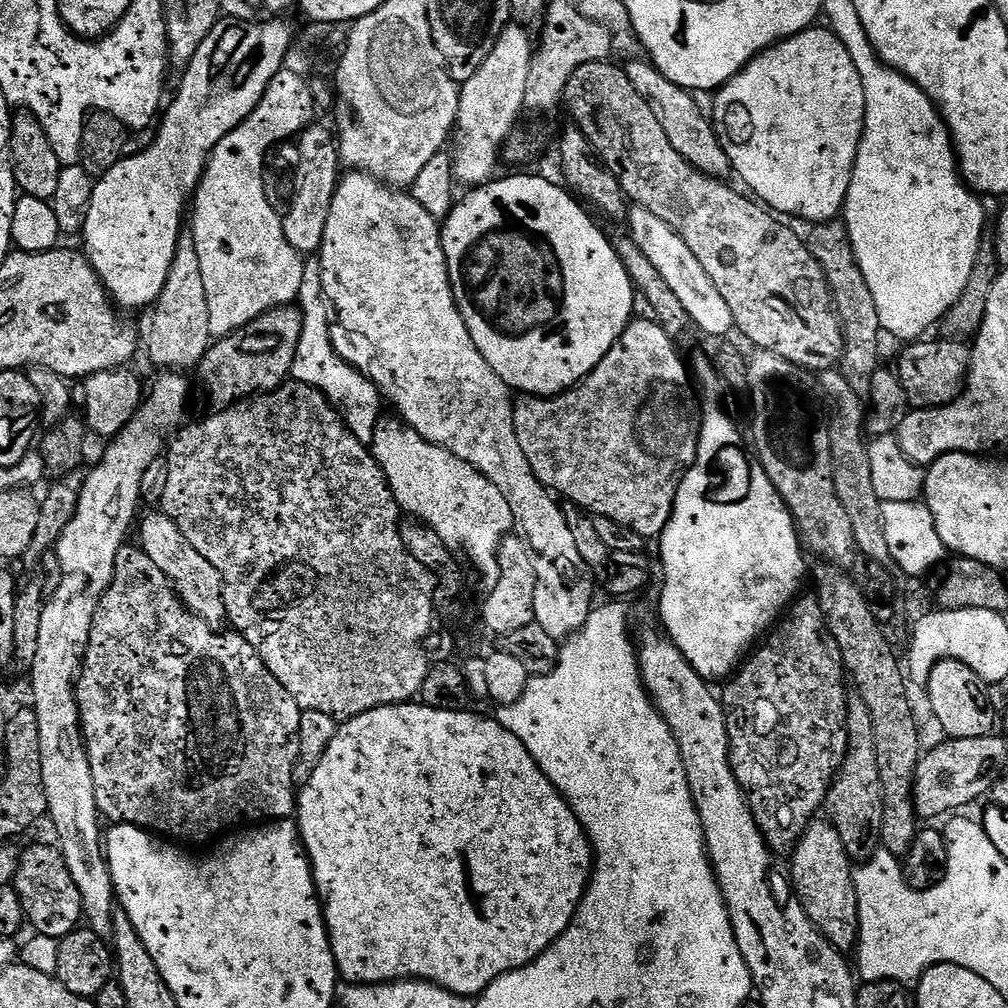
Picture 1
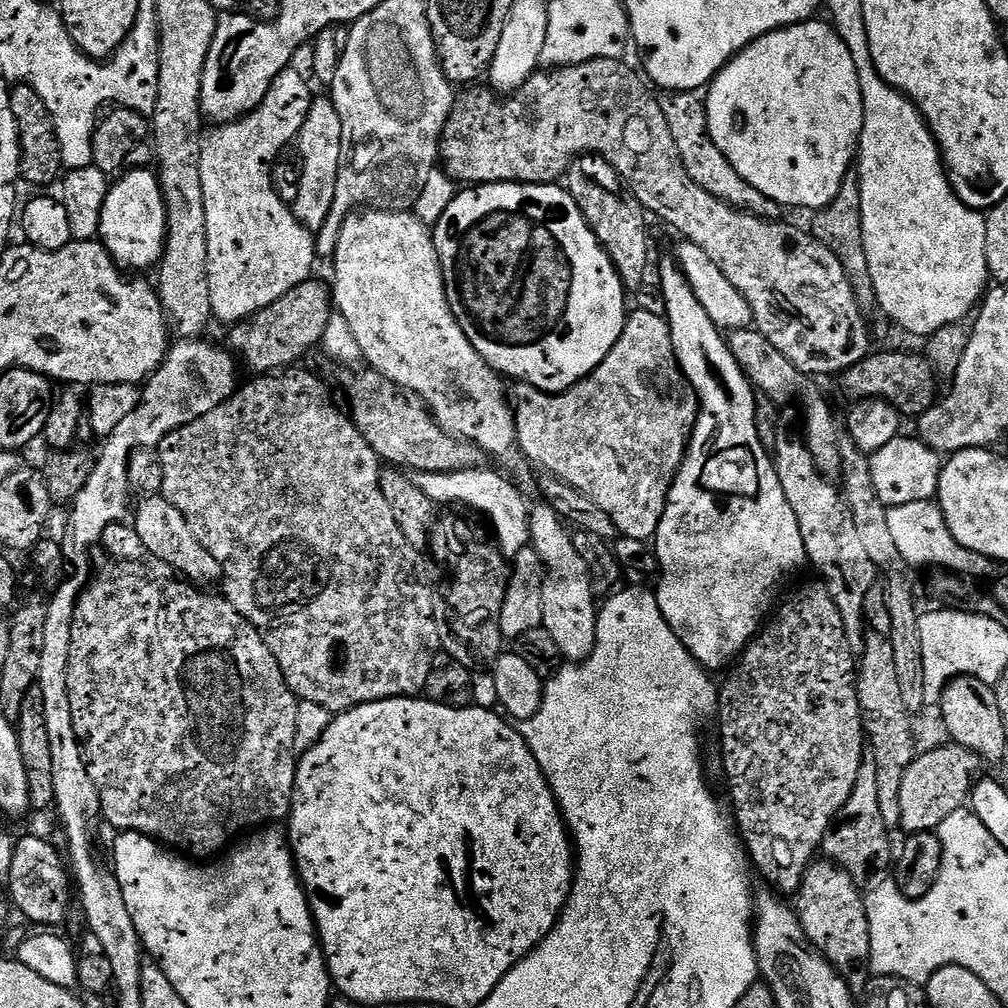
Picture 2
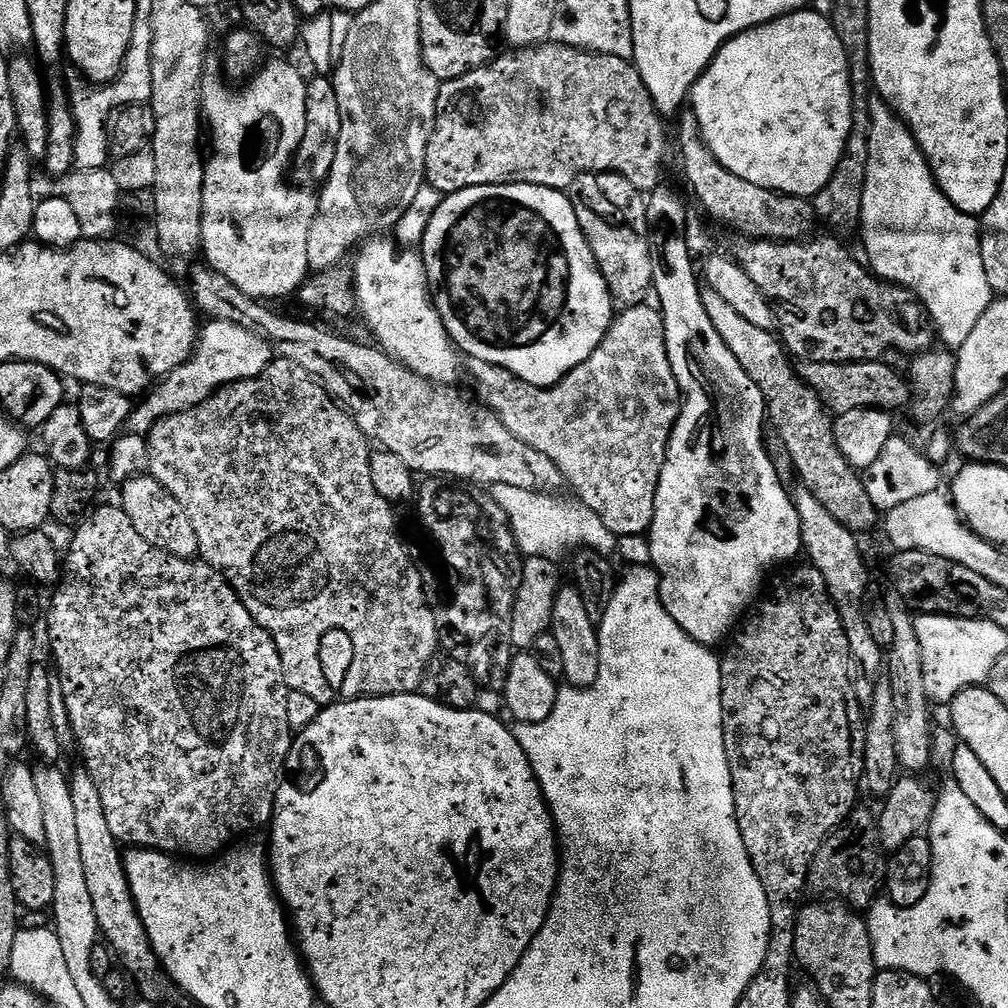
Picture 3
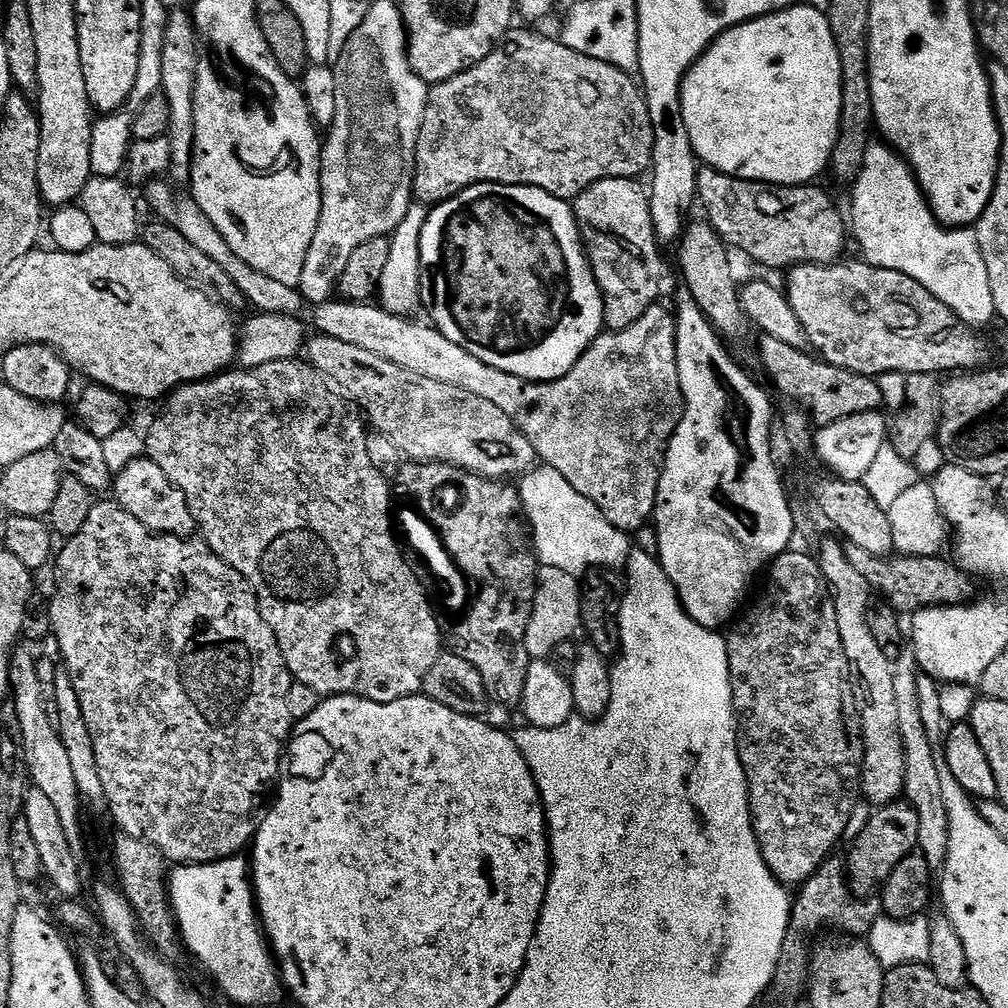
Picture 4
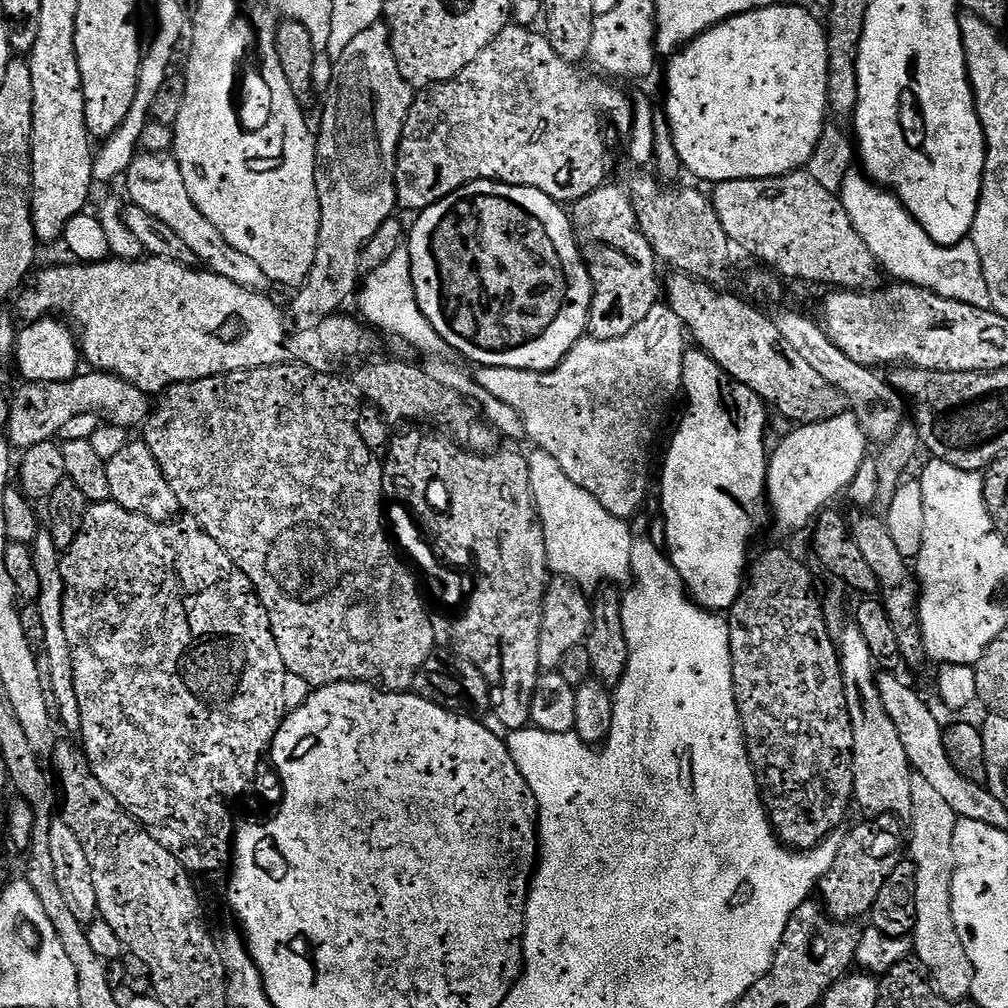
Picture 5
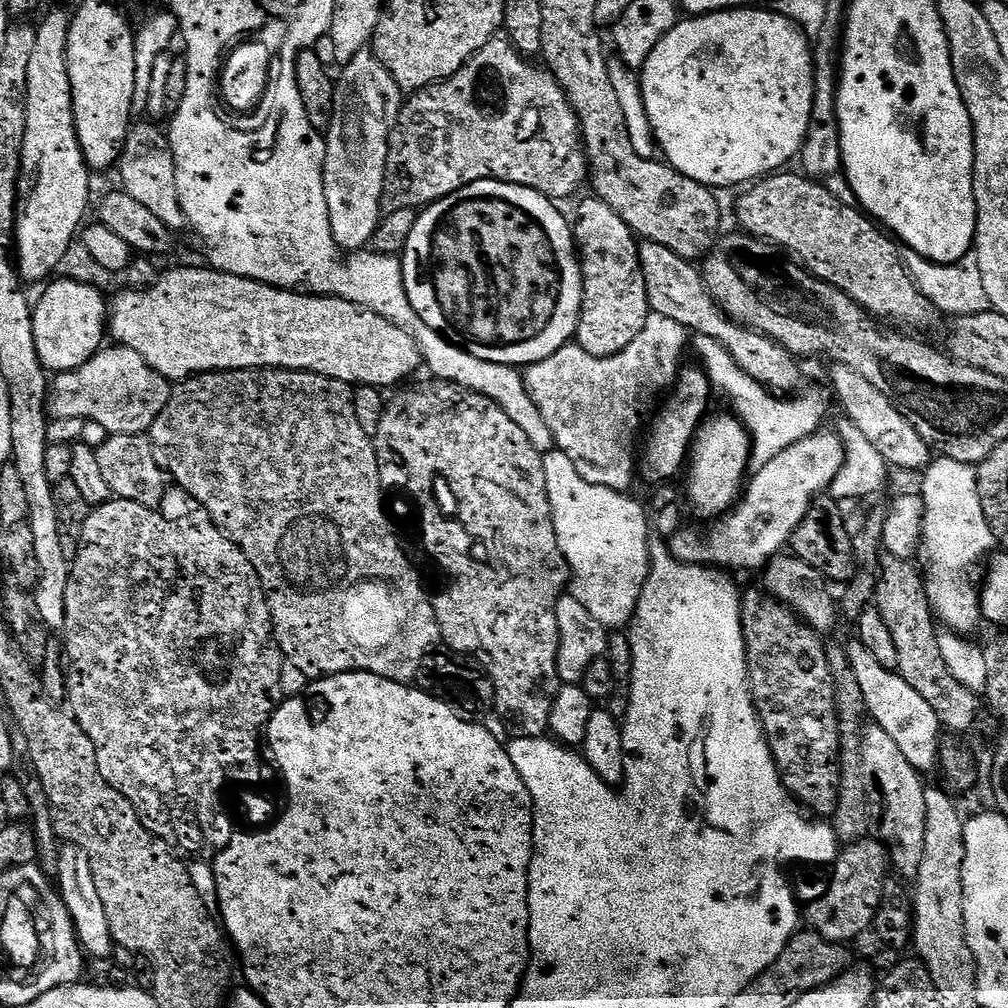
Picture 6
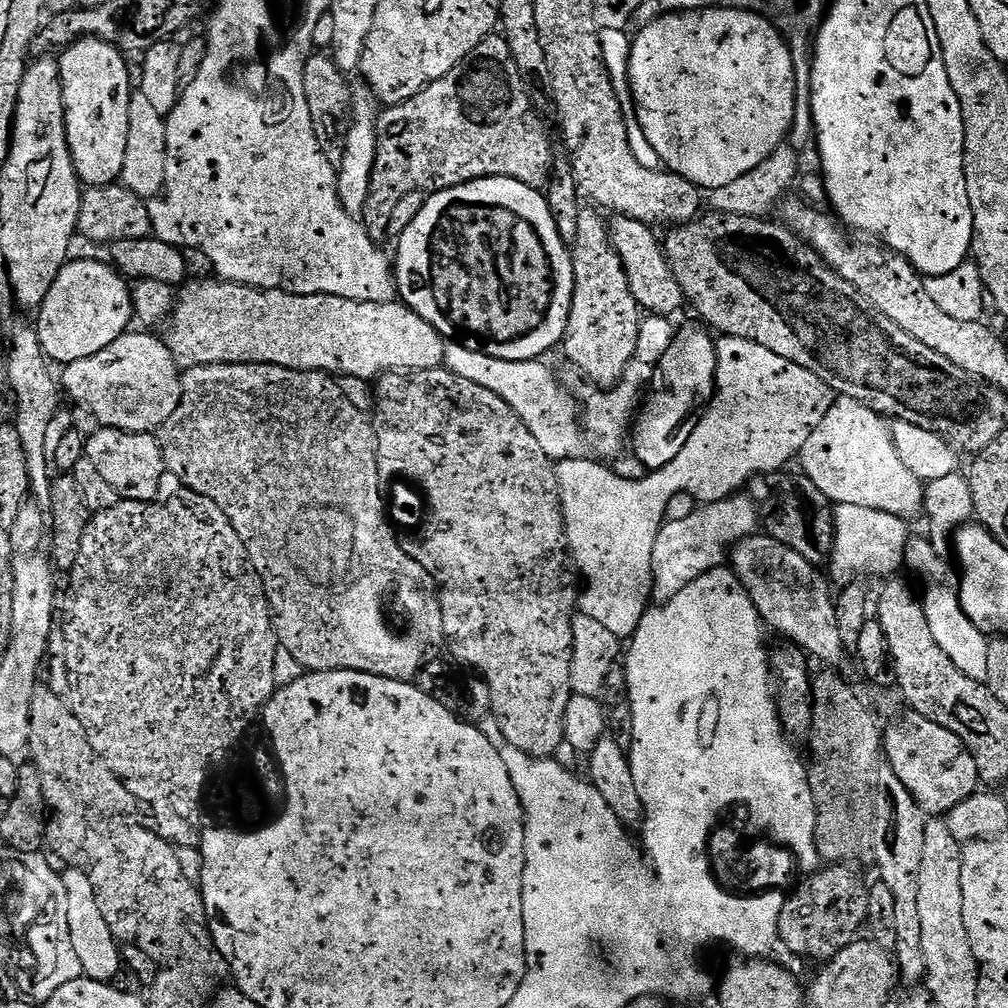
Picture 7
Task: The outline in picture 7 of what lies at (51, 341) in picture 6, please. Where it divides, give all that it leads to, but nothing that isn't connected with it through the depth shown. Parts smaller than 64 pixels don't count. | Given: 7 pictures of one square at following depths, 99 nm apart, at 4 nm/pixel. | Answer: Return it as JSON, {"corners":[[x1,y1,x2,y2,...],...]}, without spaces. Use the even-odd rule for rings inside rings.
{"corners":[[69,259,35,313,38,342,53,365,65,366,78,359,90,358,127,333,128,323,133,323,129,281,111,263,101,260]]}

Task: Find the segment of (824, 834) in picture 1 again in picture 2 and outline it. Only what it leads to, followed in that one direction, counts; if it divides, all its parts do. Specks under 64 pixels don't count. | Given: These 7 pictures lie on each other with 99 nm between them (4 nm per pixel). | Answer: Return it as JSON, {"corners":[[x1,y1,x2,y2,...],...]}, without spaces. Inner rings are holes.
{"corners":[[820,858,808,865,804,883,794,900,796,916,806,938,824,953,824,957,836,967,836,973,856,994,867,989,870,979,870,922,864,898,865,893,846,869,827,858]]}

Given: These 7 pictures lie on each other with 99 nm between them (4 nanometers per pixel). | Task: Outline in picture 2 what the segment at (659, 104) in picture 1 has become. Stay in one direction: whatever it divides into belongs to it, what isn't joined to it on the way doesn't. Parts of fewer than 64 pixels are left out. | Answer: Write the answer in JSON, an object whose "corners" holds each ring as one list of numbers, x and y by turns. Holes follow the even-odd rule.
{"corners":[[665,91,659,97,660,109,662,114,666,114,666,126,670,126,670,134,674,134,674,146,678,146,678,158,682,158,686,174,690,174,690,178,698,182,702,190,714,194,714,198,725,200,736,208,743,208,745,212,753,212,762,220,777,219,781,215,779,212,782,212,782,206,766,198,762,190,754,190,754,186,750,186,750,182,746,182,746,178,742,178,742,174,738,174,738,170,730,166,726,154,722,154,722,150,718,150,718,146,714,144,714,138,708,133,708,115,704,100,696,96,699,95,695,91]]}

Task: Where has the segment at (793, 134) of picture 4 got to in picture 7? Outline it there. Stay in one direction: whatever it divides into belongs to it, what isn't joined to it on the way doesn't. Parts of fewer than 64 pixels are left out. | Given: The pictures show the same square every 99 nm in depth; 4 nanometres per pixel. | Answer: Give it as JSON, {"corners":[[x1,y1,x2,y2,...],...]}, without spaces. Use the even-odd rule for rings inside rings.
{"corners":[[705,6,698,12,676,12,672,16,663,16,639,29,636,41,632,44,632,53,628,56,628,76,632,79,632,96,636,99,634,119,642,126,650,146,658,154,661,165,667,171,686,178,701,190,713,190,730,186,735,179,742,178,748,172,771,157,777,147,785,143,784,135,792,128,796,120,796,67,792,61,792,51,788,43,780,36,779,30,766,18,756,12,745,12,739,6,733,8,711,8]]}

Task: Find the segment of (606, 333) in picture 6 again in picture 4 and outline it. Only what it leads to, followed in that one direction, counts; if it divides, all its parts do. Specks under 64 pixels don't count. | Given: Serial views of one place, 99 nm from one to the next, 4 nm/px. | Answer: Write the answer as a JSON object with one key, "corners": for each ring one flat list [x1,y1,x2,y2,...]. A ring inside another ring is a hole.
{"corners":[[619,176,594,182,571,201,572,212,580,230,580,239,588,258,588,264,604,299,604,328,609,332,621,332,630,327,646,310,657,303,660,283,664,280,664,260,660,257,661,245,652,225,652,215,648,205,649,193,639,188,635,179]]}

